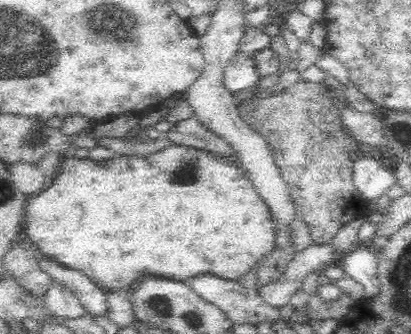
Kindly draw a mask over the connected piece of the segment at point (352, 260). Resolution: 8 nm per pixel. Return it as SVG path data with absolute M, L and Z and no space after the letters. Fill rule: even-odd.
M369 242L359 243L357 249L353 249L349 255L345 255L338 264L343 269L344 275L363 285L363 297L370 298L376 294L378 290L377 260L373 245Z

